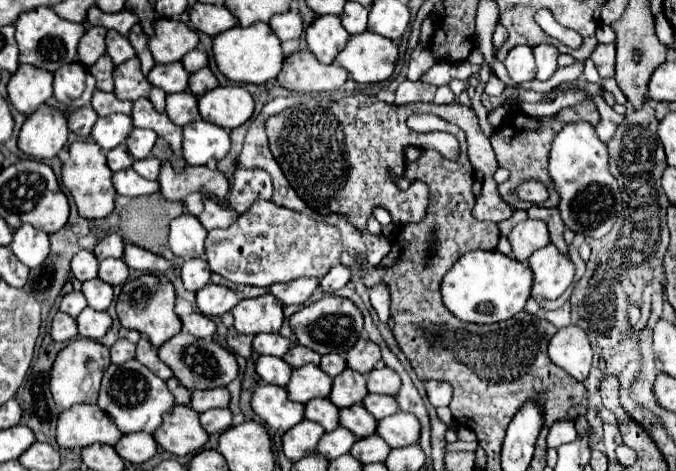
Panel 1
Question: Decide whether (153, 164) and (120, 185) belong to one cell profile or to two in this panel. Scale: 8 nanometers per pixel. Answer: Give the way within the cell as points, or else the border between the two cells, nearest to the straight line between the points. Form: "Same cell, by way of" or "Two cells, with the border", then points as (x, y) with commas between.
Two cells, with the border (131, 167), (135, 172), (139, 173), (139, 176), (145, 178), (145, 180), (157, 181)

